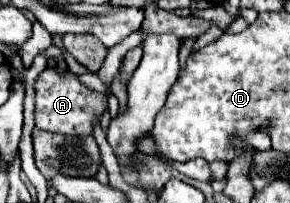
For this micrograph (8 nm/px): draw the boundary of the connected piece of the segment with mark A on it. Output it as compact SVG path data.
M57 67L45 69L35 79L35 125L45 131L63 133L63 135L93 135L93 125L103 117L107 109L107 97L83 85L79 75L71 71L57 71Z

